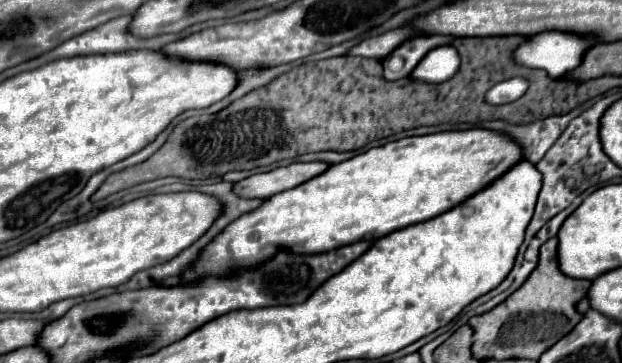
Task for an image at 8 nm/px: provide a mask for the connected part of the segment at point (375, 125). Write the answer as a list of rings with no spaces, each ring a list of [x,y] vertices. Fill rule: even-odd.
[[[484,37],[484,39],[454,39],[452,47],[458,49],[462,57],[462,65],[458,73],[438,85],[416,81],[416,79],[400,79],[400,81],[386,81],[382,75],[382,61],[378,59],[360,59],[360,57],[332,57],[324,61],[308,61],[300,67],[282,73],[268,85],[250,91],[248,95],[232,101],[226,109],[214,115],[198,115],[180,121],[172,133],[168,135],[166,143],[144,163],[126,167],[118,173],[108,175],[108,179],[100,185],[100,189],[90,197],[92,203],[122,191],[126,187],[134,187],[144,181],[154,181],[160,177],[182,177],[182,179],[208,179],[218,177],[228,171],[242,171],[242,169],[256,169],[264,165],[272,165],[280,159],[292,159],[296,155],[312,153],[312,151],[354,151],[362,149],[374,139],[390,137],[404,129],[414,129],[420,125],[438,125],[438,123],[480,123],[488,119],[504,119],[510,123],[532,123],[550,115],[568,113],[574,107],[592,99],[592,83],[574,83],[566,79],[550,79],[540,69],[528,69],[514,61],[514,51],[526,37]],[[510,77],[524,77],[528,79],[528,91],[514,103],[506,105],[490,105],[486,103],[484,95],[496,83],[510,79]]]

